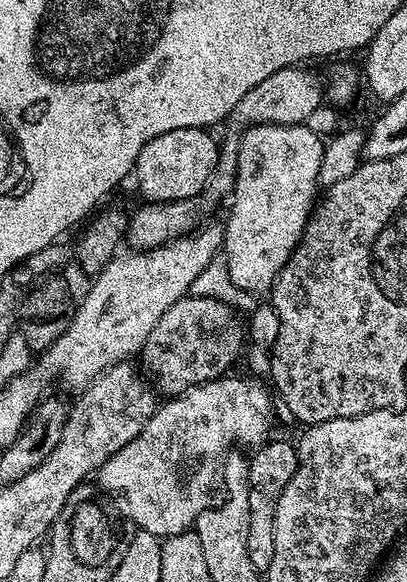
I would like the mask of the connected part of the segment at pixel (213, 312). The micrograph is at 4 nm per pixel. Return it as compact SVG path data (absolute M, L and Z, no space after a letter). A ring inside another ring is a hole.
M191 296L180 298L170 308L166 308L162 320L154 324L154 332L146 336L144 347L138 355L139 369L146 375L147 381L161 395L175 396L185 394L191 386L201 386L204 382L225 377L231 371L228 369L235 364L240 349L246 346L246 326L242 318L235 313L237 311L231 305L220 302L218 299Z

